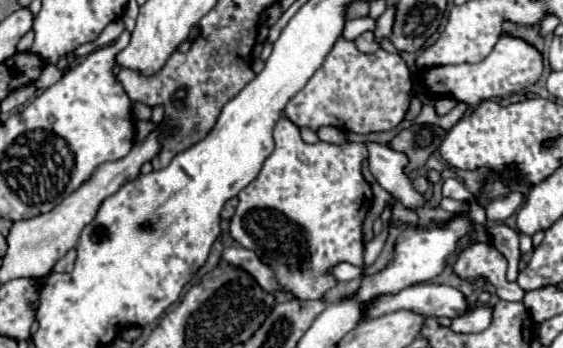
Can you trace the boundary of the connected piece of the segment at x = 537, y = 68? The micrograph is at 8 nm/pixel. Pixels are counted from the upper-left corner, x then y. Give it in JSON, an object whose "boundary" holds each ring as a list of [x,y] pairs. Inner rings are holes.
{"boundary":[[[501,34],[499,42],[491,50],[491,54],[477,64],[457,64],[457,66],[433,66],[423,74],[423,86],[429,98],[451,96],[457,102],[463,102],[471,108],[477,108],[483,100],[503,98],[507,94],[519,92],[535,84],[543,74],[543,56],[541,52],[525,42],[523,38],[515,38],[509,34]]]}

